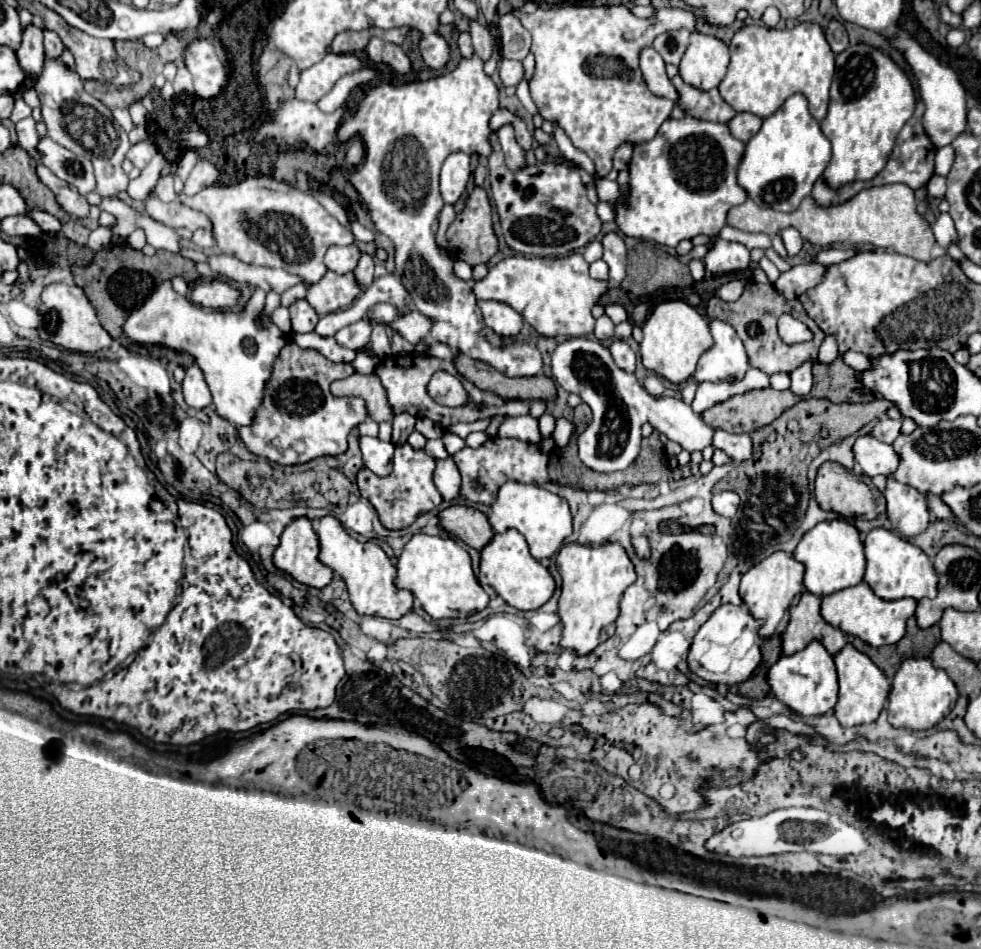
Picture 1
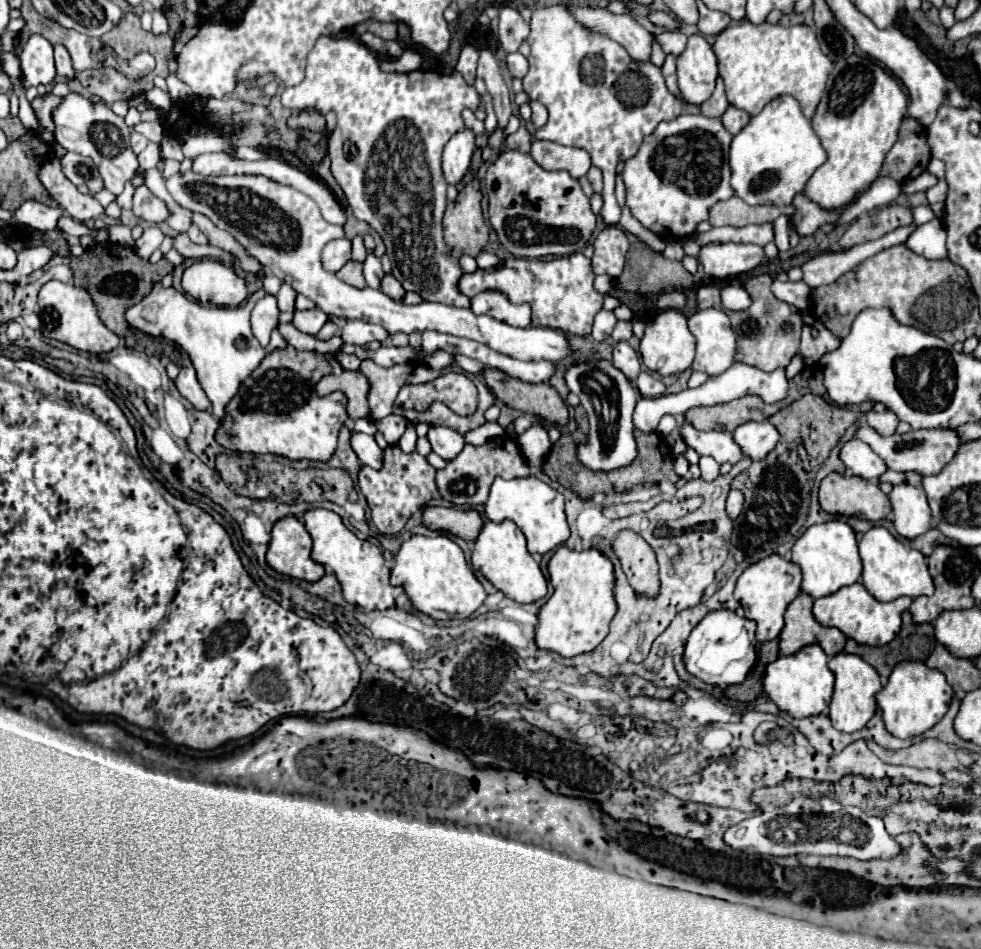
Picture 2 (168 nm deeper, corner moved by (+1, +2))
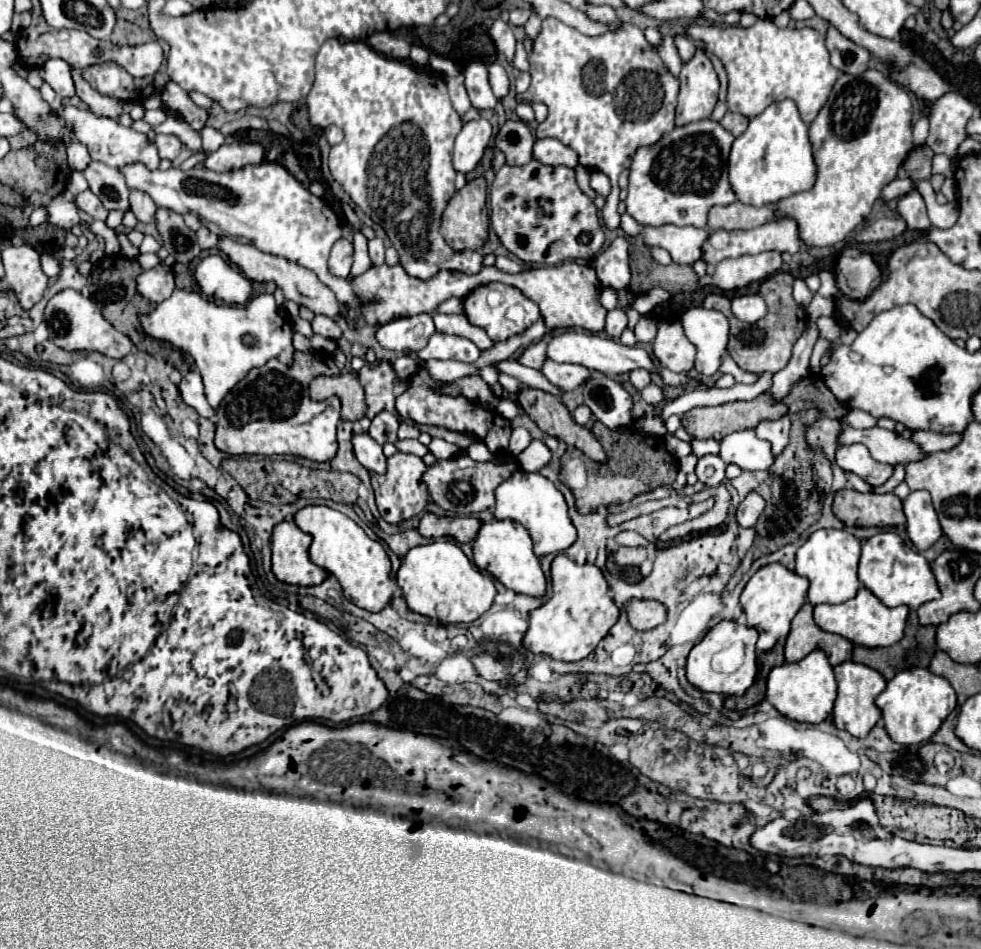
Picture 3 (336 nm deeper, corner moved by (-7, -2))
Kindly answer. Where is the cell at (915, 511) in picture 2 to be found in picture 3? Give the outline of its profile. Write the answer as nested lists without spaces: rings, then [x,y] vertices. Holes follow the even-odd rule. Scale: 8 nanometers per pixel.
[[[927,490],[911,492],[903,500],[903,512],[907,516],[907,536],[917,550],[927,550],[941,538],[943,532]]]

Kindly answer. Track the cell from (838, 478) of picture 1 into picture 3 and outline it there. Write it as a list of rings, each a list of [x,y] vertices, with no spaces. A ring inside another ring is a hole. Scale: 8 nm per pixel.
[[[839,490],[833,500],[833,514],[847,526],[899,526],[905,524],[901,500],[895,494],[861,494]]]

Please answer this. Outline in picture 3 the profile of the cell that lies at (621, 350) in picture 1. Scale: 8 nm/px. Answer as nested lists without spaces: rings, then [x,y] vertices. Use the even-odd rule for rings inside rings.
[[[645,368],[633,370],[633,372],[629,374],[629,378],[631,378],[631,384],[633,384],[637,390],[643,390],[643,388],[651,382],[651,374],[649,374]]]

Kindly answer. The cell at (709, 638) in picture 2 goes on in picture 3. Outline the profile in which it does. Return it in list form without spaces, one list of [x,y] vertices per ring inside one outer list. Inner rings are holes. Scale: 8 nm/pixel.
[[[733,620],[717,622],[701,642],[693,646],[687,656],[687,680],[703,692],[719,694],[743,694],[755,680],[757,674],[757,630],[741,626]]]

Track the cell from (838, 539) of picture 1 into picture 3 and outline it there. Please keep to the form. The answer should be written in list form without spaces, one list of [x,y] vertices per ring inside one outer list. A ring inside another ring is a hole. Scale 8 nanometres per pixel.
[[[817,530],[797,550],[799,576],[809,580],[809,602],[815,604],[841,604],[857,594],[861,582],[857,578],[857,566],[861,556],[861,542],[847,530]]]

